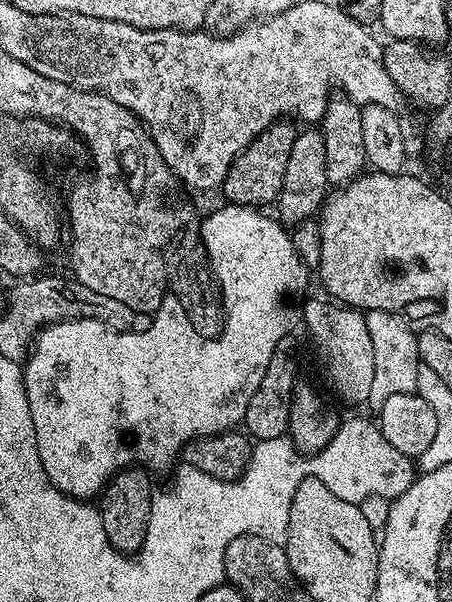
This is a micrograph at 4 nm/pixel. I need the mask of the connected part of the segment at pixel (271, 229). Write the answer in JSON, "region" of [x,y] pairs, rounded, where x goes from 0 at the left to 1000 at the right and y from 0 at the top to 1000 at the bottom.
{"region":[[[493,339],[487,349],[476,349],[449,369],[440,389],[449,394],[449,409],[458,414],[454,429],[485,449],[485,465],[491,475],[502,475],[502,497],[507,498],[507,545],[502,561],[493,568],[447,568],[434,571],[431,555],[414,548],[414,527],[409,518],[396,515],[387,497],[378,492],[363,492],[352,510],[338,522],[338,545],[330,551],[292,555],[288,551],[257,551],[237,547],[232,538],[223,538],[204,528],[164,528],[150,535],[111,537],[80,555],[69,586],[62,588],[51,608],[51,636],[60,646],[60,663],[64,664],[64,684],[73,698],[73,711],[82,724],[82,757],[91,757],[91,771],[100,777],[100,791],[135,817],[144,817],[159,827],[186,831],[208,829],[226,822],[228,809],[237,799],[250,792],[261,781],[277,781],[285,774],[314,774],[327,782],[361,781],[367,774],[385,776],[398,759],[405,741],[420,734],[425,728],[460,728],[465,721],[500,721],[513,711],[527,709],[542,691],[542,678],[551,678],[551,663],[560,651],[569,651],[577,640],[577,625],[586,625],[586,611],[595,598],[604,598],[604,578],[622,571],[626,561],[646,553],[644,548],[666,535],[664,508],[666,493],[662,487],[679,475],[679,455],[684,445],[657,425],[657,412],[648,405],[642,387],[606,360],[600,362],[580,347],[562,342],[524,342],[518,339]]]}

